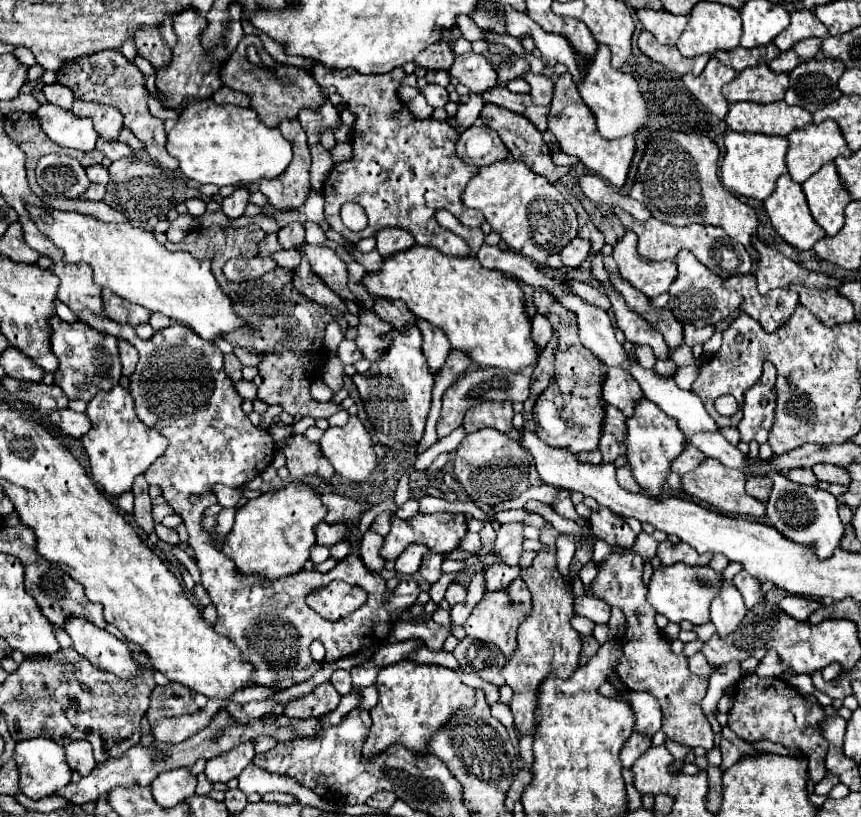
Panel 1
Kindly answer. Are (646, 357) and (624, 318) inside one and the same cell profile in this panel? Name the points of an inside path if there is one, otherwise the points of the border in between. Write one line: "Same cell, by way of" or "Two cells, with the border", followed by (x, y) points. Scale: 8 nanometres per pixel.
Two cells, with the border (627, 343), (649, 346), (654, 351), (654, 354), (656, 355), (657, 359)

